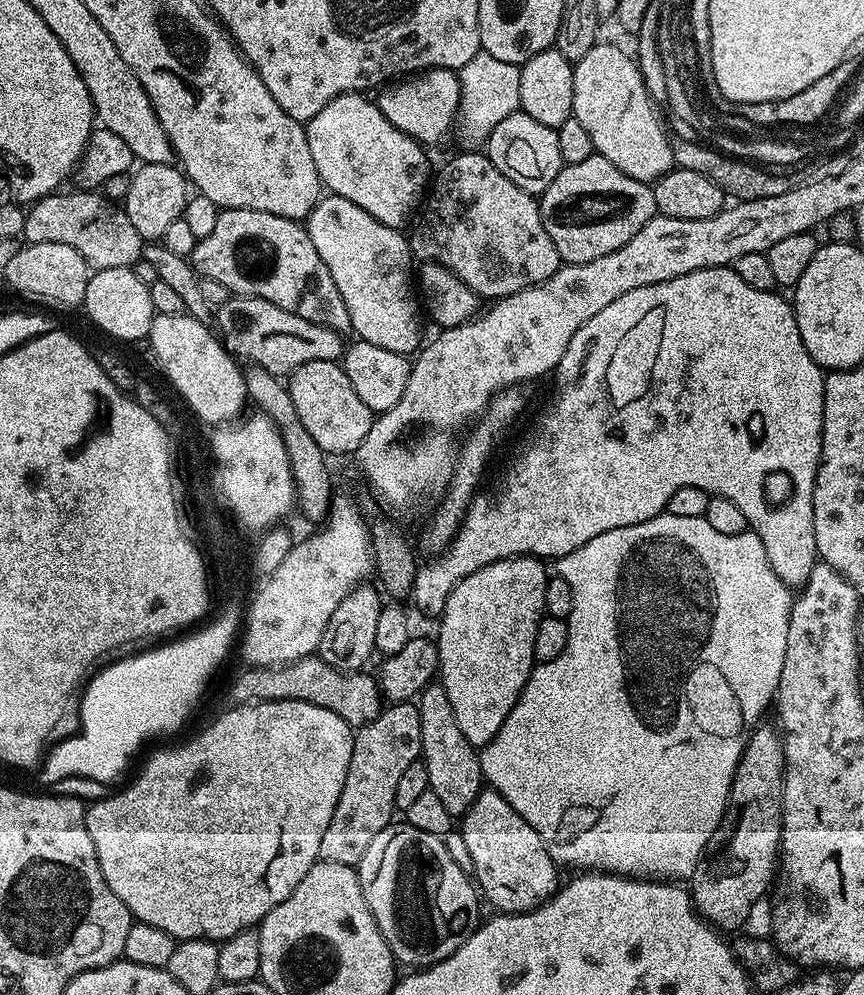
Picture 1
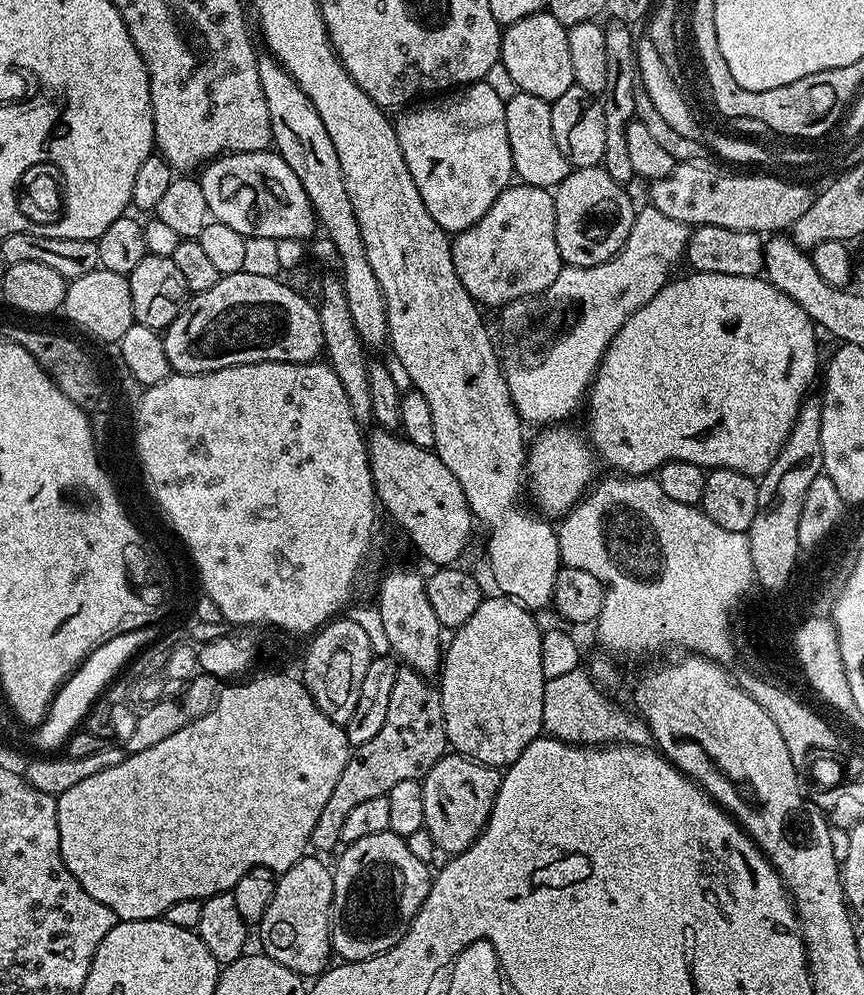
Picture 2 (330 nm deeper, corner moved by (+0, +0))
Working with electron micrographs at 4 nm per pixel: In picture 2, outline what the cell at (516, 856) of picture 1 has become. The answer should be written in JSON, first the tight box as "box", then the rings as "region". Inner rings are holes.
{"box":[422,754,501,853],"region":[[[446,754],[422,781],[424,799],[424,828],[430,830],[441,853],[464,852],[476,841],[488,824],[488,816],[500,789],[501,773],[488,764],[479,764],[459,754]]]}

